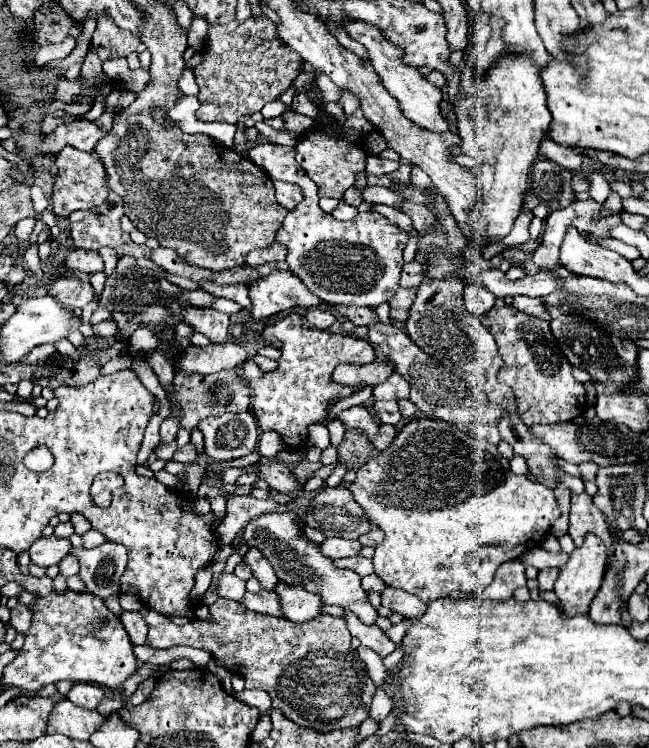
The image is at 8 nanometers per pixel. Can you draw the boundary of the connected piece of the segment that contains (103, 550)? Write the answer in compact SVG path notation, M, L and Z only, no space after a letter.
M104 542L96 548L74 548L74 556L80 562L78 574L88 592L102 600L118 594L118 582L128 562L128 554L122 544Z

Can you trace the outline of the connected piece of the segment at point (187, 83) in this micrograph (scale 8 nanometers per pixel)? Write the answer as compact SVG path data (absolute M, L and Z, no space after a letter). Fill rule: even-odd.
M185 68L178 84L184 94L197 95L199 93L199 87L195 81L193 70L190 68Z

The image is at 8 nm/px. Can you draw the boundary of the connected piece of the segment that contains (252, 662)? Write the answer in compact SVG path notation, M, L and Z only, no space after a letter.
M218 598L210 604L214 622L174 624L154 610L144 612L148 622L148 646L192 646L208 650L232 674L244 676L246 688L266 690L272 706L282 710L292 722L320 732L360 726L370 714L376 686L370 680L358 652L350 646L350 632L344 618L324 616L312 622L292 622L256 614L236 600Z

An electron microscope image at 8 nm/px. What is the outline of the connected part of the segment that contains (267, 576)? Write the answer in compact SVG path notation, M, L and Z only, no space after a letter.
M250 548L248 554L244 556L244 562L250 566L250 570L254 572L254 578L262 584L264 590L274 590L280 584L278 576L274 574L272 564L264 558L264 554L260 550Z

